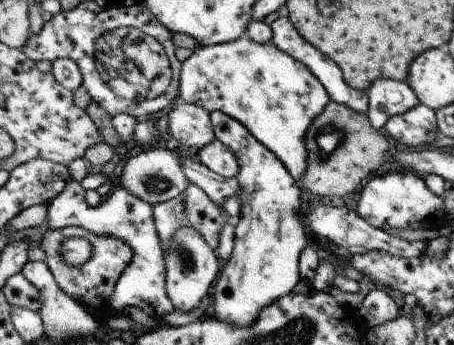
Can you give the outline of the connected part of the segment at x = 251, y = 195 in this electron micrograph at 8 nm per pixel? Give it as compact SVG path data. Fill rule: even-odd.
M212 112L210 117L215 137L232 150L239 165L239 172L235 178L239 183L238 197L241 212L234 225L233 252L223 271L220 272L220 279L216 281L211 295L212 304L207 314L232 325L249 326L258 320L259 313L264 308L270 307L276 300L287 296L300 281L299 257L308 243L304 234L303 213L301 212L307 195L291 176L287 166L280 161L279 157L276 157L275 153L272 153L272 150L257 139L247 126L222 112Z

